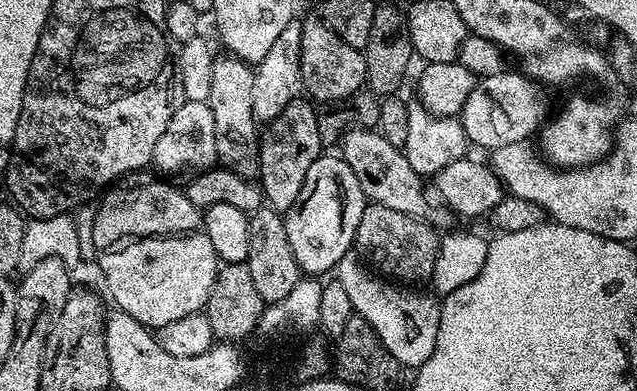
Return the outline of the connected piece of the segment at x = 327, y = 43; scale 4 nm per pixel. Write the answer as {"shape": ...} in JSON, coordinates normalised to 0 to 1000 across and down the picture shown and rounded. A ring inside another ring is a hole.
{"shape":[[[477,46],[474,64],[473,197],[477,235],[490,256],[502,253],[502,266],[524,269],[571,230],[576,210],[571,133],[554,115],[542,115],[542,105],[535,105],[535,95],[529,95],[529,84],[523,84],[523,74],[516,74],[505,46]]]}

